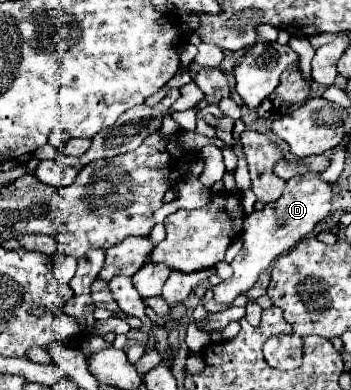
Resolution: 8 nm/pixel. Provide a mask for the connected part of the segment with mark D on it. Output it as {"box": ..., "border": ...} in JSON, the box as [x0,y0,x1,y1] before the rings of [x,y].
{"box":[213,171,333,305],"border":[[[307,171],[305,175],[289,179],[285,193],[275,203],[267,203],[261,211],[253,211],[251,215],[247,215],[245,223],[243,223],[243,233],[241,233],[243,247],[231,263],[231,267],[235,271],[233,279],[223,281],[221,285],[213,287],[215,301],[225,303],[225,305],[233,303],[233,299],[237,295],[245,293],[247,289],[251,289],[255,285],[255,281],[263,269],[267,269],[279,255],[287,253],[301,239],[305,239],[305,235],[309,231],[313,231],[313,227],[329,215],[331,199],[333,199],[331,187],[333,187],[333,183],[323,181],[321,173]]]}

